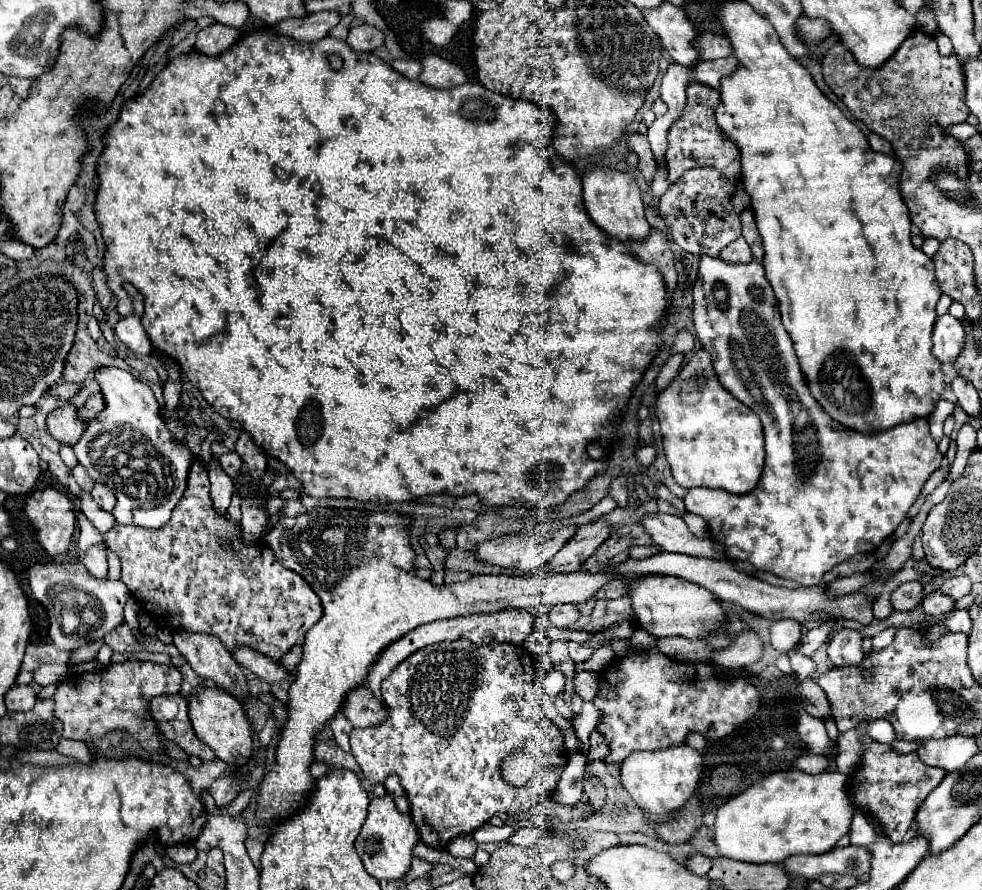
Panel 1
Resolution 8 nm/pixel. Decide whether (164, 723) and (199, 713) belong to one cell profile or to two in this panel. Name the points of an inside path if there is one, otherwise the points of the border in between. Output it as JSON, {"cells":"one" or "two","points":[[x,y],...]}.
{"cells":"two","points":[[187,697],[188,716],[192,723],[192,728],[196,736],[214,751],[216,757]]}

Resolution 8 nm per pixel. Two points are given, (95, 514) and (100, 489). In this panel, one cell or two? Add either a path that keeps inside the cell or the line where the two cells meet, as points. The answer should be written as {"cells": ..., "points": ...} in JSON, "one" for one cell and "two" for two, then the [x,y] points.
{"cells":"two","points":[[90,492],[92,498],[94,498],[94,500],[98,503],[98,506],[101,506],[105,511],[111,511]]}

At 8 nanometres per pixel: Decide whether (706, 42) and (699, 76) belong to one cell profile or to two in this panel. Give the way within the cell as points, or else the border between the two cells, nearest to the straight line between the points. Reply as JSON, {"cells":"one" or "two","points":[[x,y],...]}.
{"cells":"two","points":[[699,61],[717,60],[720,58],[727,58],[731,55]]}

